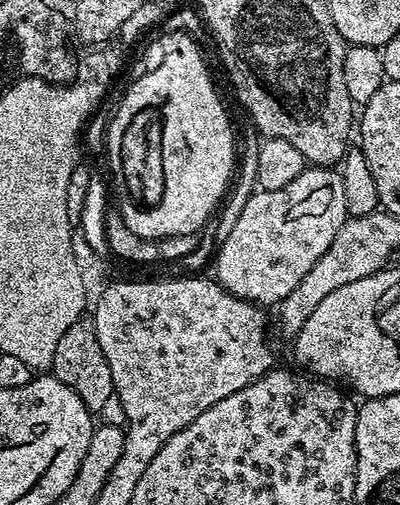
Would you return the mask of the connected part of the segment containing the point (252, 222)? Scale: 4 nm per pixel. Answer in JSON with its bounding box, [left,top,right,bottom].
[215,166,346,306]

